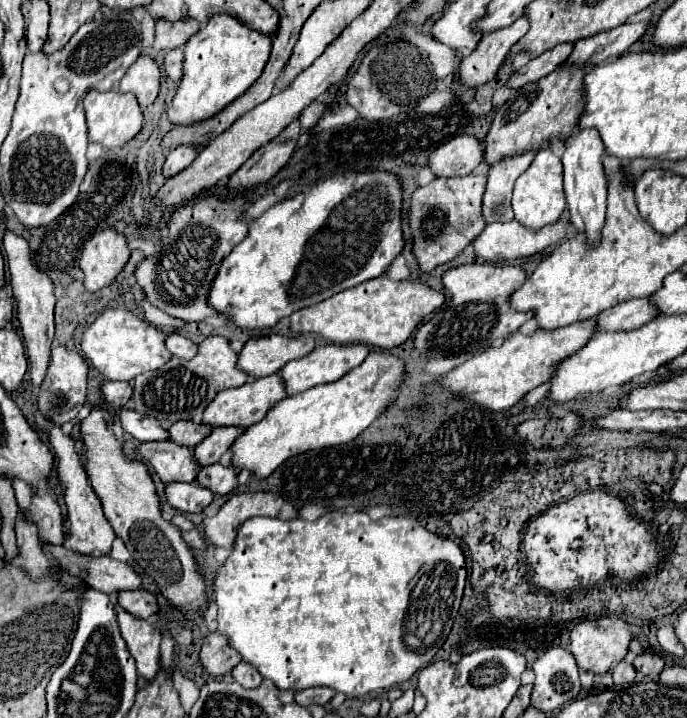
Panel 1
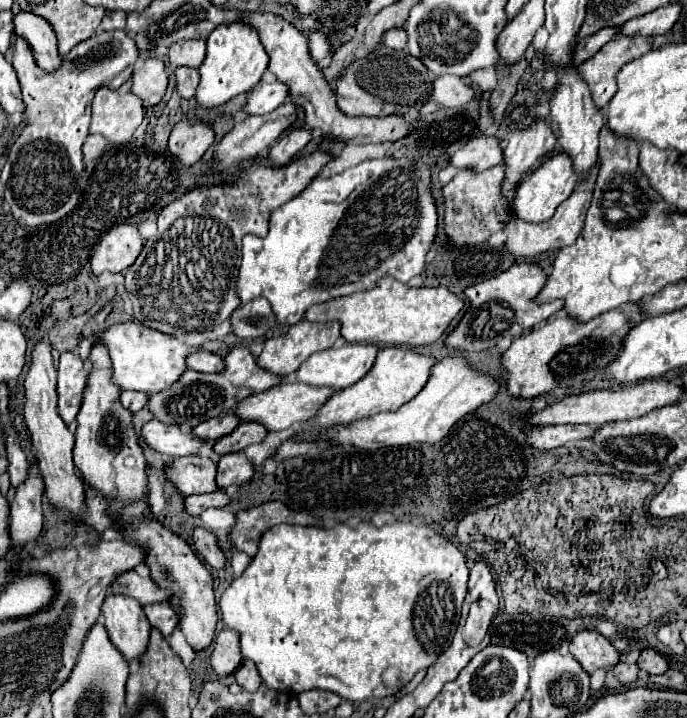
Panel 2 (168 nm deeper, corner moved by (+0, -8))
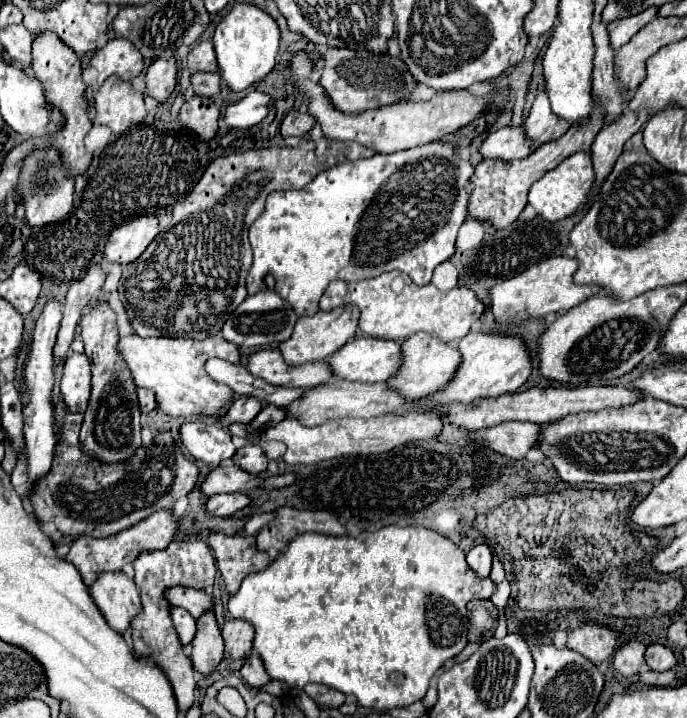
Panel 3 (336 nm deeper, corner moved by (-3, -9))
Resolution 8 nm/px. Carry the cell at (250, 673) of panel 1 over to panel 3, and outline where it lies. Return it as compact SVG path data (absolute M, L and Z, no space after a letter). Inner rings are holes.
M253 652L247 660L245 660L245 664L241 666L241 678L249 684L249 686L253 686L253 688L263 688L269 680L271 680L271 676L267 674L267 670L265 670L265 666L263 666L263 660L261 660L261 656L257 654L257 652Z

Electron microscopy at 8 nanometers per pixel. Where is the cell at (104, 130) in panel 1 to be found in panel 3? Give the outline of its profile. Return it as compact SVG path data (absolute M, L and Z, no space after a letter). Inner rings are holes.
M109 76L109 78L99 86L99 90L95 92L93 104L95 104L95 110L97 110L97 114L95 114L95 118L93 118L93 124L105 124L105 126L109 126L115 134L125 132L129 126L139 124L139 122L145 118L143 94L141 94L139 90L135 90L129 80L121 80L121 78L117 78L117 76Z

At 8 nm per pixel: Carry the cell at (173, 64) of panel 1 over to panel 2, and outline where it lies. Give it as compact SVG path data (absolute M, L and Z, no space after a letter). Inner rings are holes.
M178 67L174 69L176 75L176 91L184 99L192 99L198 87L198 71L194 67Z

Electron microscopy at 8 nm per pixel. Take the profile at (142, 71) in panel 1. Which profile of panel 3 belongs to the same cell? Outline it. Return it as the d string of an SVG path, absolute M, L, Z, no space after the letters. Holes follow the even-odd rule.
M165 58L153 60L147 68L145 84L147 84L149 96L153 96L157 102L165 102L177 84L175 60L165 60Z

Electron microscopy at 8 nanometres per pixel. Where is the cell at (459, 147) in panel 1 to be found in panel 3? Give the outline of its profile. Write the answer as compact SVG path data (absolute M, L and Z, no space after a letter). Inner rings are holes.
M507 126L487 136L481 146L483 158L499 158L499 160L515 160L525 158L533 152L531 142L527 140L521 126Z

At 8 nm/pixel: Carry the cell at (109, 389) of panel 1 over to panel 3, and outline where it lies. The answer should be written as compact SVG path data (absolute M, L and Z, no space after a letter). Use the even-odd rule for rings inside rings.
M139 388L137 394L139 394L141 412L151 412L151 410L157 406L157 402L155 402L155 394L151 394L147 388Z

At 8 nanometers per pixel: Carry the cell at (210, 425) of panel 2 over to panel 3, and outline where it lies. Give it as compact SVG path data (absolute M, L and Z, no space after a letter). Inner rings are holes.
M239 396L239 398L231 404L229 412L221 418L221 422L223 422L223 426L229 426L229 424L233 424L233 422L243 422L243 424L247 424L247 422L251 422L251 420L259 414L261 408L263 408L263 406L261 406L261 402L259 402L257 398L253 398L253 396Z

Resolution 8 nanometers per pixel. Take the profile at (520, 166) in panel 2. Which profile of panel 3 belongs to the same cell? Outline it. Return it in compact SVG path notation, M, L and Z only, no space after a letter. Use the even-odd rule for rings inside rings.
M543 90L537 94L523 128L525 128L525 134L533 140L533 144L539 144L539 142L543 144L543 142L561 138L569 130L569 124L567 120L559 120L559 116L551 112L547 92Z

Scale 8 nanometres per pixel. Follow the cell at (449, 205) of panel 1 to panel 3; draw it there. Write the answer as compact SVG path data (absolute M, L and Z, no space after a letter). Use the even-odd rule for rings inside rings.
M593 96L593 108L595 116L587 120L587 124L573 124L559 140L551 140L547 144L541 144L531 156L523 160L483 160L477 164L475 174L471 178L471 198L469 198L469 216L475 216L483 222L491 222L495 228L507 228L513 224L521 210L527 206L527 192L533 182L537 182L541 176L545 176L549 170L559 166L565 158L579 150L591 150L593 138L603 128L603 108L599 108L599 100Z

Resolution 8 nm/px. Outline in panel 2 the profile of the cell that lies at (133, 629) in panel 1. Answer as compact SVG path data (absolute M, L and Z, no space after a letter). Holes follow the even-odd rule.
M108 595L102 605L104 625L116 649L136 665L140 655L148 649L150 623L142 611L142 605L124 595Z

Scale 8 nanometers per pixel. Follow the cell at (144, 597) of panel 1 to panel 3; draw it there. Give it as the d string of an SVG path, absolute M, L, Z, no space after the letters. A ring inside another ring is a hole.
M171 608L171 618L173 618L173 624L177 628L181 642L191 644L191 640L195 638L195 632L197 632L195 618L185 608Z

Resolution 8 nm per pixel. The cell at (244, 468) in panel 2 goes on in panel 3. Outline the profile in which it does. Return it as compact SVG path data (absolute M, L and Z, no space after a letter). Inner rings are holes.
M247 444L239 448L233 456L233 462L249 474L261 474L267 468L267 456L259 444Z

